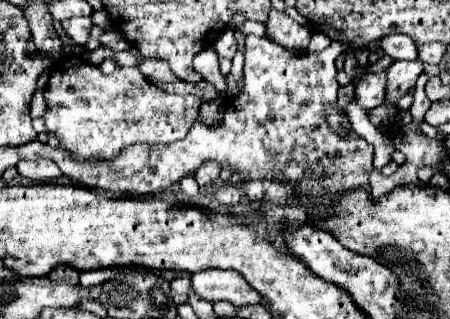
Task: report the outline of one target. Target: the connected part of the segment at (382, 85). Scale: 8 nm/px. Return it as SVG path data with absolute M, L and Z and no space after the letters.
M378 72L378 74L366 74L358 86L354 96L358 98L362 108L376 108L384 102L386 96L386 72Z

